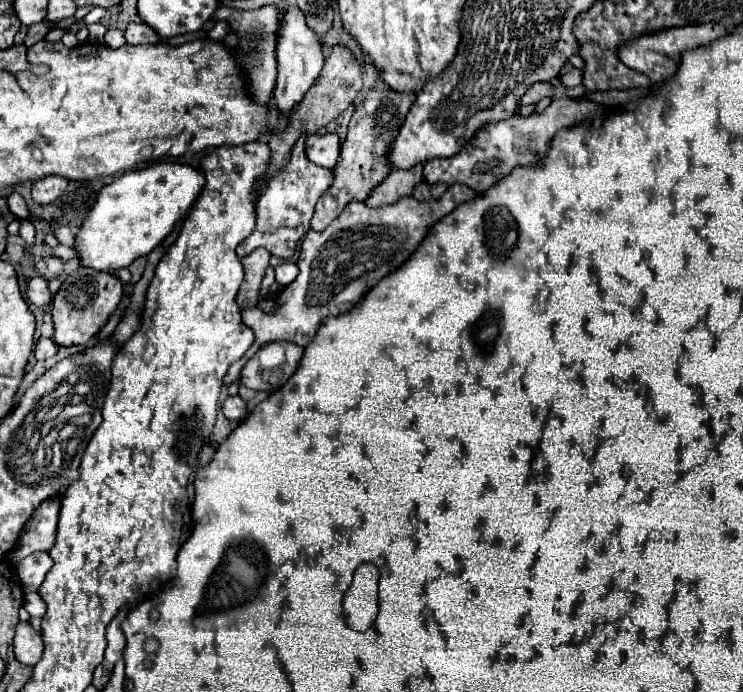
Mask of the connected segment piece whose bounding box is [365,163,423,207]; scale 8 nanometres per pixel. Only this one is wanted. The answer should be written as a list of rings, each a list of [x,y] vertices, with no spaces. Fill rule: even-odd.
[[[421,163],[407,171],[393,169],[393,175],[389,175],[389,179],[385,179],[385,183],[381,183],[381,187],[377,187],[377,191],[373,191],[373,195],[369,195],[365,205],[367,207],[393,205],[399,199],[413,195],[415,185],[421,181],[423,181],[423,165]]]

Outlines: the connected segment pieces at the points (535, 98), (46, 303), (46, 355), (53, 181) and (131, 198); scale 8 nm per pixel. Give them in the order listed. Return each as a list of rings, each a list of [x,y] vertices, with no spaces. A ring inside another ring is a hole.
[[[535,83],[527,93],[525,93],[525,99],[521,99],[523,105],[537,105],[543,97],[549,97],[553,99],[555,95],[555,87],[549,85],[549,83]]]
[[[39,275],[29,281],[29,285],[27,285],[27,297],[29,297],[29,301],[35,307],[39,307],[43,311],[47,311],[51,307],[51,303],[53,303],[53,293],[51,293],[47,281],[43,277],[39,277]]]
[[[39,339],[37,345],[35,345],[35,357],[37,357],[39,361],[51,359],[57,351],[59,351],[59,345],[57,345],[53,339]]]
[[[51,175],[51,177],[43,177],[33,185],[33,199],[39,205],[47,205],[57,201],[65,189],[67,189],[67,179],[59,177],[59,175]]]
[[[153,163],[105,185],[77,233],[75,249],[81,263],[97,271],[117,271],[129,267],[133,259],[151,253],[201,195],[205,185],[205,175],[201,173],[191,165]]]

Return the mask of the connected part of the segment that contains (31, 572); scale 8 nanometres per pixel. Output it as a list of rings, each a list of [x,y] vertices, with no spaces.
[[[33,553],[33,555],[25,557],[17,565],[17,573],[23,583],[23,589],[27,593],[37,593],[51,567],[53,567],[53,559],[49,557],[49,553]]]

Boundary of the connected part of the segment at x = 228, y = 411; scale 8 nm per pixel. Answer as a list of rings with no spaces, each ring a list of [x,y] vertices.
[[[239,395],[227,397],[223,401],[223,413],[229,421],[243,421],[247,417],[247,403]]]

